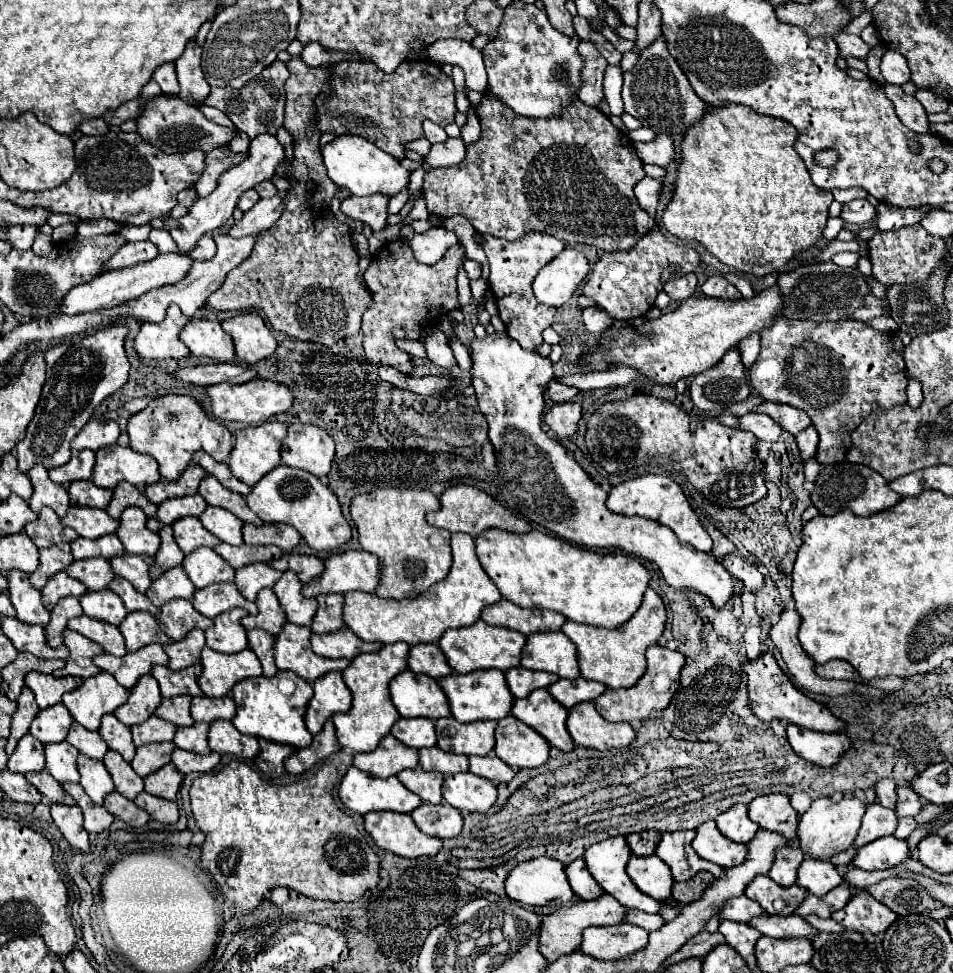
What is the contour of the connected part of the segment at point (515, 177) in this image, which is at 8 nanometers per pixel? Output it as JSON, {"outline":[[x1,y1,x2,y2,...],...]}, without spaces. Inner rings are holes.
{"outline":[[486,89,476,113,480,117,482,135,466,147,464,161,428,173,428,177,432,177,432,215,442,219,462,215,478,233,490,233,508,241,520,239,528,231,542,231,552,233,566,245,586,243,606,253,630,251,638,239,656,227,656,221,640,209,634,197,634,185,646,175,642,161,628,135,620,135,620,129,616,129,600,109,576,99,556,117,520,117]]}

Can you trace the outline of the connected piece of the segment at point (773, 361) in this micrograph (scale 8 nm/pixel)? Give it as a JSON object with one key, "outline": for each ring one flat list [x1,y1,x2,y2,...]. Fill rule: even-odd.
{"outline":[[776,317,770,327,760,331,760,339,760,355,748,369,750,383,754,391,766,401,798,407,812,419,812,425,820,435,816,459,822,465,832,465,844,459,844,453,850,447,850,433,864,421,864,417,874,413,876,407,892,407,907,402,908,379,904,377,902,359,904,345,896,333,880,333,854,319,836,323,812,323]]}

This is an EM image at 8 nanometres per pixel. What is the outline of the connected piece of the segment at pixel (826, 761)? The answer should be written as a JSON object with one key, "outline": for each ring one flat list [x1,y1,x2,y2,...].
{"outline":[[788,725,788,741,796,755,820,767,834,767,850,747,850,739,844,733,826,735,796,725]]}

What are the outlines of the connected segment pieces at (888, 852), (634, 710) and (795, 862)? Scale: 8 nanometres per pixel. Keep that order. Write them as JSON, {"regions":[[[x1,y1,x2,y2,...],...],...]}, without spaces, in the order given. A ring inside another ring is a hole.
{"regions":[[[888,835,860,847,852,859,852,865,862,871,878,871,878,869,896,867,906,859,908,859,906,841,900,841,894,835]],[[652,645,646,651,646,659,648,659,648,669,646,673,640,677,640,681,634,687,628,689,606,689,602,693,602,697,598,697,594,701,598,713,610,721,610,723,620,723,620,721,642,721,642,719,650,719,656,711,664,711,670,705,672,695,676,693,676,689,680,687,680,671,686,663,684,655,680,651,670,651,666,647,660,645]],[[792,845,780,847,774,855,774,863,772,863,772,869,768,871,768,877,778,885,784,885,784,887,792,885,796,881,796,873,802,859,804,859,804,853,800,851,800,847,792,847]]]}

